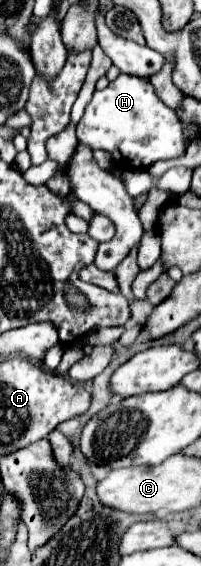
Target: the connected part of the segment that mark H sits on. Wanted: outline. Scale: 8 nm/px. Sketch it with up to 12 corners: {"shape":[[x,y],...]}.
{"shape":[[149,81],[95,91],[77,139],[119,169],[185,153],[183,125]]}

